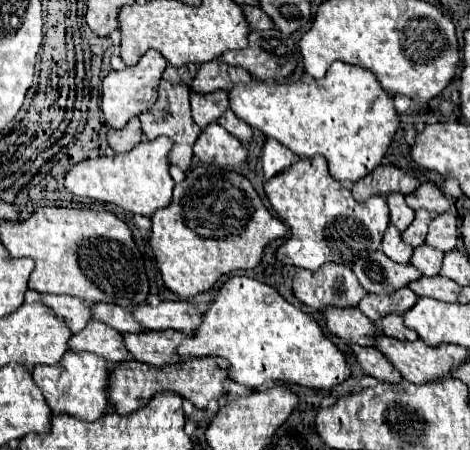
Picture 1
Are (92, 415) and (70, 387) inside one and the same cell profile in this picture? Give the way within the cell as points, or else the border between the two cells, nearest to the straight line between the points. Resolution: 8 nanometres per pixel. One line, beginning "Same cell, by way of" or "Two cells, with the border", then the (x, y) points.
Same cell, by way of (88, 398)

